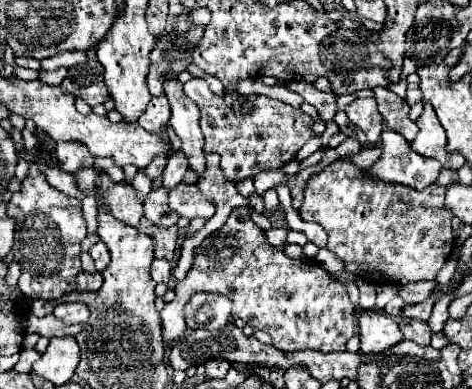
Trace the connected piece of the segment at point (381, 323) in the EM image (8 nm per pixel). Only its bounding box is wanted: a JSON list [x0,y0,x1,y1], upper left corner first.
[359,311,403,353]

